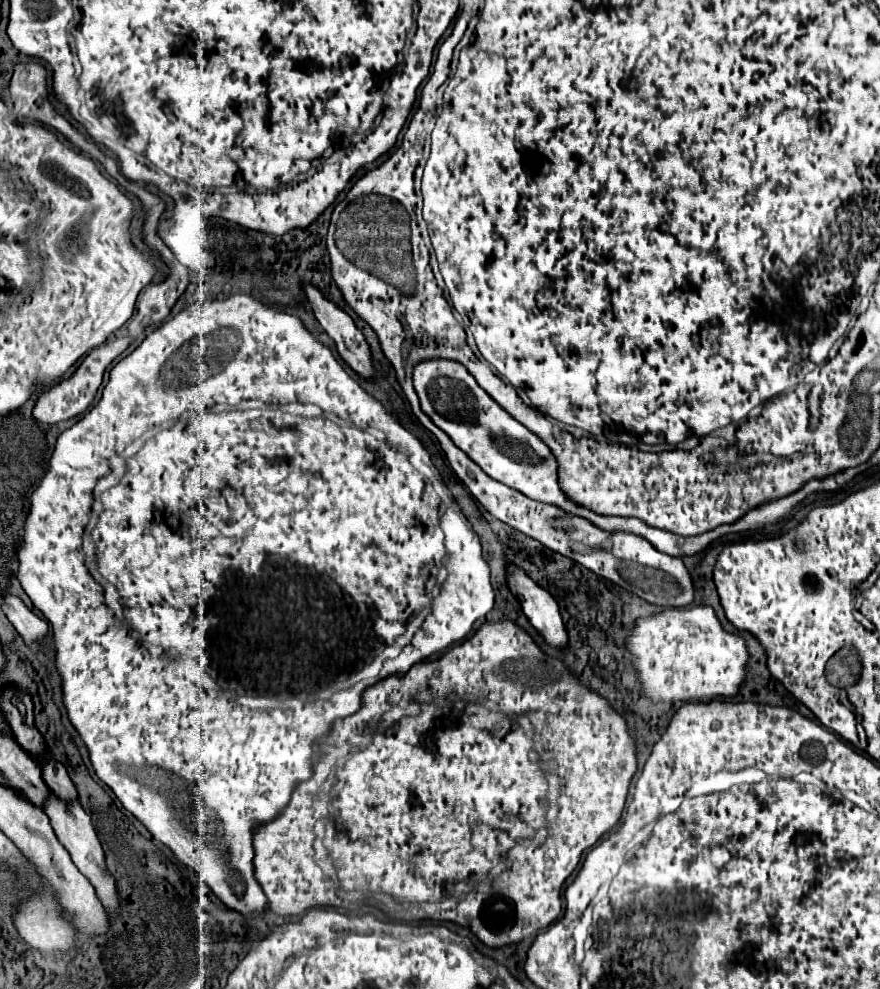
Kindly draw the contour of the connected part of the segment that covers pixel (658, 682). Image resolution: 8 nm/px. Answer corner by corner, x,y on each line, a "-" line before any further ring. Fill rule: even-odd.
709,606
665,610
637,620
629,634
627,648
639,670
643,692
655,702
735,696
745,678
745,664
749,658
743,638
725,632

